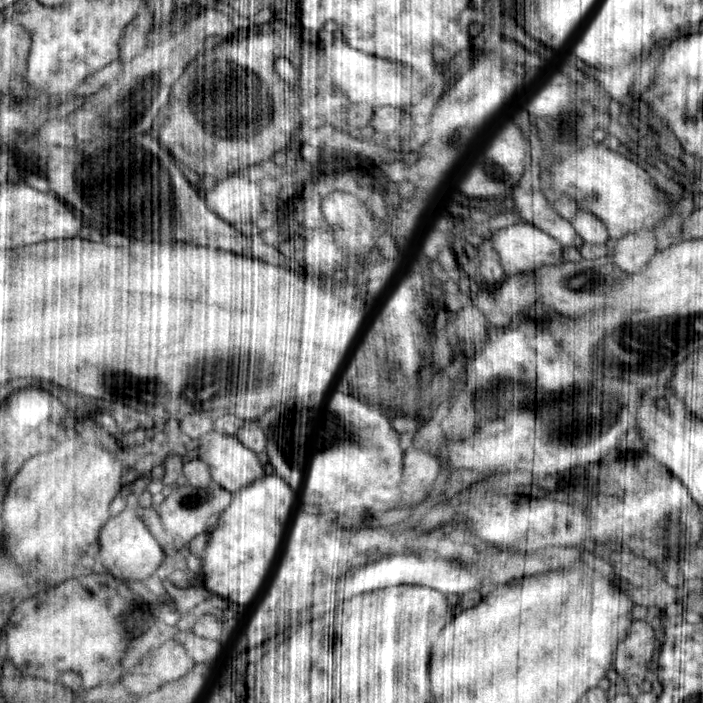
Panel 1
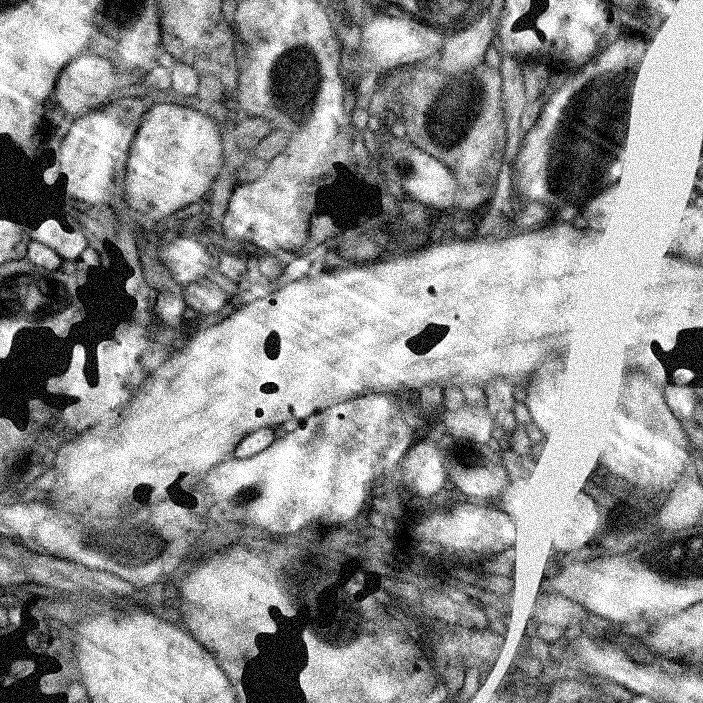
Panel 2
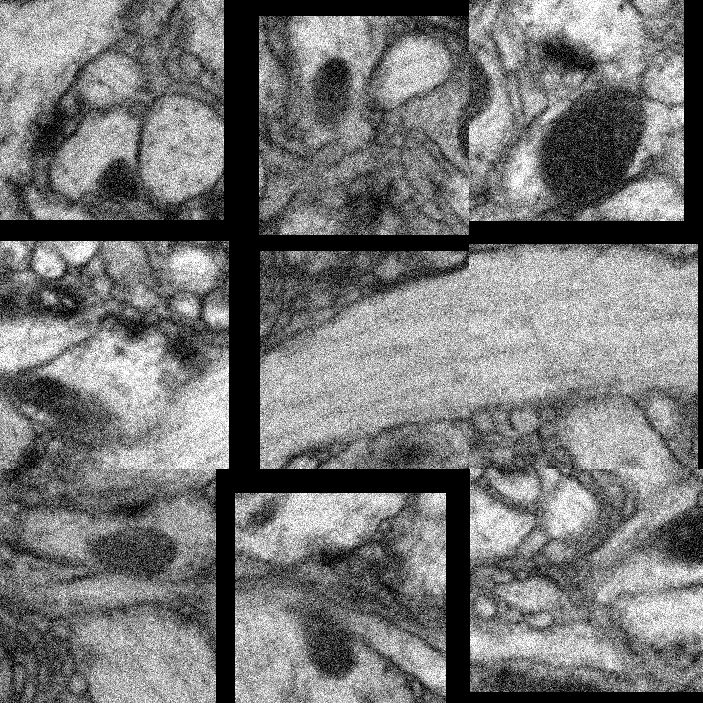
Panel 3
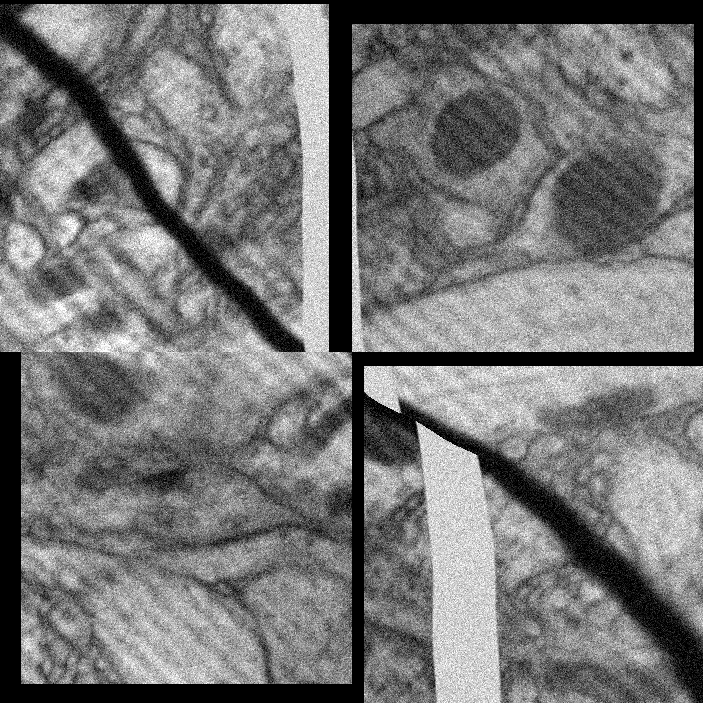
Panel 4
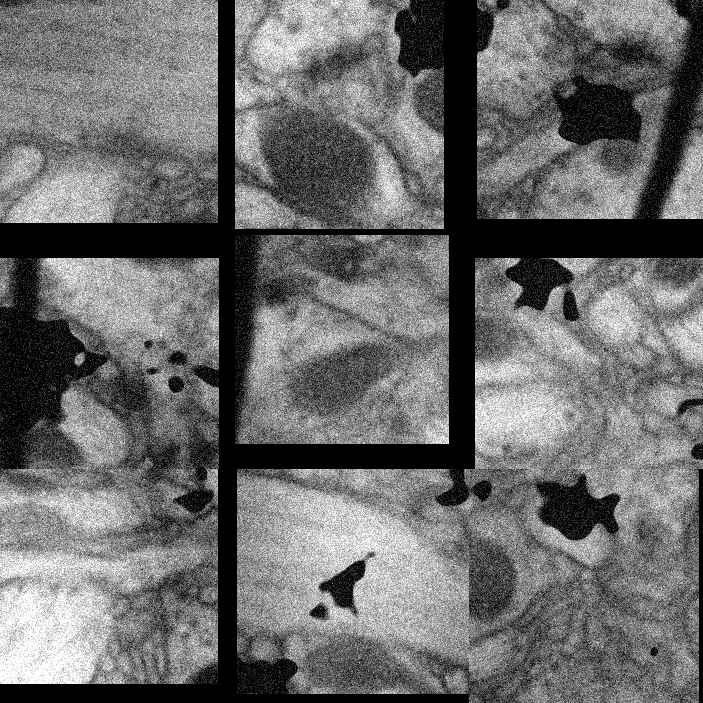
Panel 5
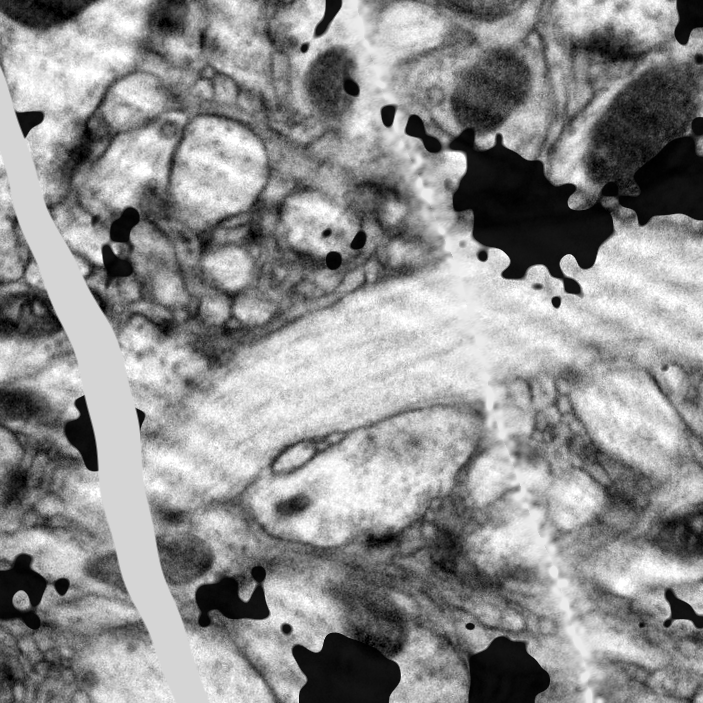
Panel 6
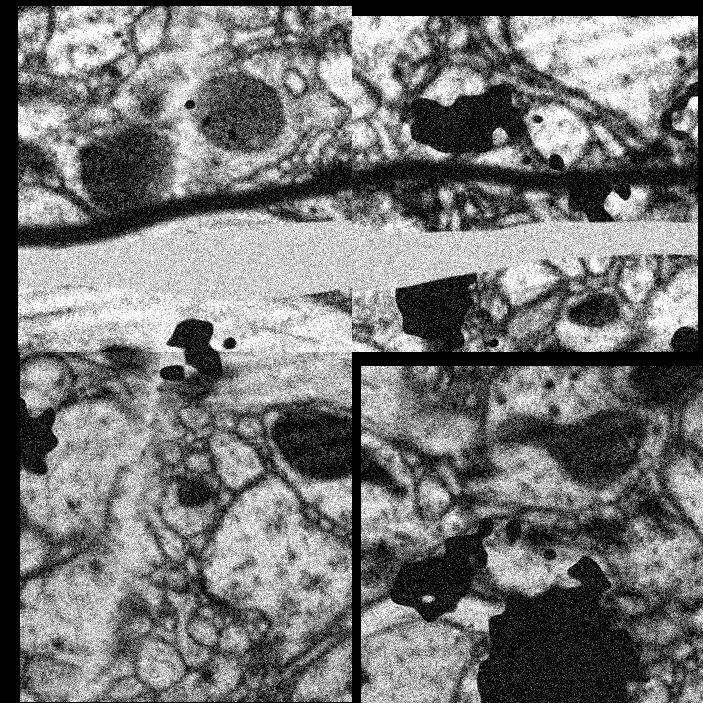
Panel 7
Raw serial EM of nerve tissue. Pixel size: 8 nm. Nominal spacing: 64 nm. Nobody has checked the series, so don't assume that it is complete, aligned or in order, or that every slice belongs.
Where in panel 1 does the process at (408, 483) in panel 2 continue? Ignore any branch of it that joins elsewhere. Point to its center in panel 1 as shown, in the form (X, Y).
(229, 465)

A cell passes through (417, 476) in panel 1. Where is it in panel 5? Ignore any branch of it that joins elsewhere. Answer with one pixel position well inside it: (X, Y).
(456, 682)

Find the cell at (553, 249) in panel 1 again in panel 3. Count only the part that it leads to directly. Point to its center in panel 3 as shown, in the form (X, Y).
(187, 268)

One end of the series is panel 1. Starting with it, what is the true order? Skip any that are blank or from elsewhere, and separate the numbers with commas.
1, 7, 4, 5, 3, 6, 2

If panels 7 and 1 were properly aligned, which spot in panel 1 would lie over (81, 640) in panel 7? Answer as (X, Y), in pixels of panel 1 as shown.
(74, 660)

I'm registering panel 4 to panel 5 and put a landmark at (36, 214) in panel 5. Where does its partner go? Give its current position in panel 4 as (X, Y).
(687, 490)

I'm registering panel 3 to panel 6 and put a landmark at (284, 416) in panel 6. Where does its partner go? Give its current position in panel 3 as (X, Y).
(289, 427)

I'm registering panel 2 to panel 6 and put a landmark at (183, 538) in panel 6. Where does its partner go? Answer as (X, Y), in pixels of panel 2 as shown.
(141, 524)

